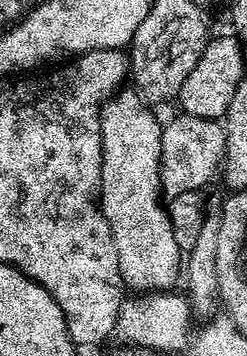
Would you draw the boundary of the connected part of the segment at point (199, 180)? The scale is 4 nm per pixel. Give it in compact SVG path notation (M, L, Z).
M177 114L177 119L163 124L160 140L162 141L162 153L160 154L160 190L165 200L178 197L178 193L190 193L200 191L211 181L217 178L224 162L224 150L226 149L226 127L223 122L215 119L199 119L193 115Z

